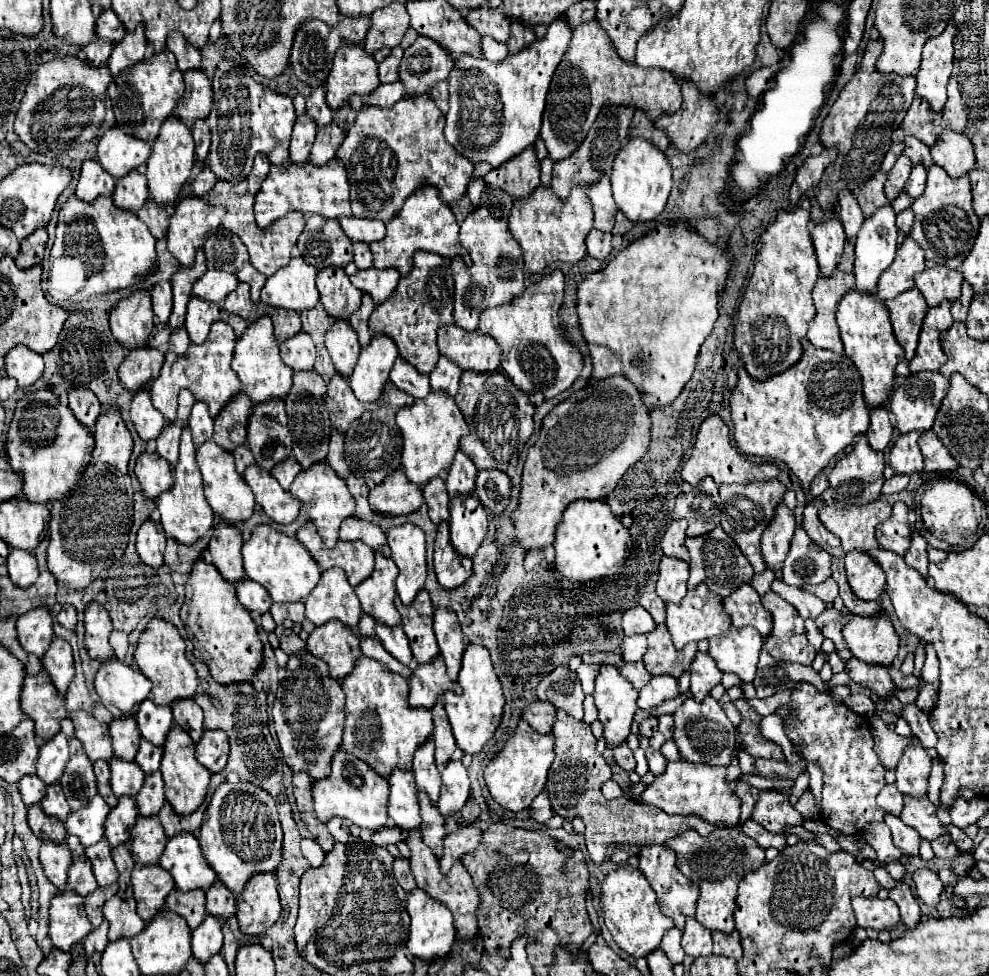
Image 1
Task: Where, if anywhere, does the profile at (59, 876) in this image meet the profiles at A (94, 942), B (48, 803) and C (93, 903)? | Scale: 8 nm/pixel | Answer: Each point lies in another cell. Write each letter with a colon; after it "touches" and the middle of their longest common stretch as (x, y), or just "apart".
A: apart
B: apart
C: apart

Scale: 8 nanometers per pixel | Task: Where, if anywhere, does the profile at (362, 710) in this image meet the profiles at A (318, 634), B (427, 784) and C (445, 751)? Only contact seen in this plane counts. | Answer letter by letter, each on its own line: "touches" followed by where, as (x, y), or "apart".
A: touches (352, 667)
B: touches (416, 749)
C: touches (432, 722)

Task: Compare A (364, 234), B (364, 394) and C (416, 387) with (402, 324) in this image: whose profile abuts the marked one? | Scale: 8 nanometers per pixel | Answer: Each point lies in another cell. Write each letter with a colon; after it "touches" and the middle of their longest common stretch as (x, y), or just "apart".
A: apart
B: touches (390, 338)
C: touches (413, 366)

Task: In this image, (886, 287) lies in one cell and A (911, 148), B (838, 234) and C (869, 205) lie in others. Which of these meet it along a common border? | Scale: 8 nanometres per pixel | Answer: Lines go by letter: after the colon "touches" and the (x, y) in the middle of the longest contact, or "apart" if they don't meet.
A: apart
B: apart
C: apart

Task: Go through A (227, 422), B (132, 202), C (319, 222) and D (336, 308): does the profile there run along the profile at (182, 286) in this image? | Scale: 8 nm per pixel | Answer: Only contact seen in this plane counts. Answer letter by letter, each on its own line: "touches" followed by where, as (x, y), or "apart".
A: apart
B: apart
C: apart
D: apart

